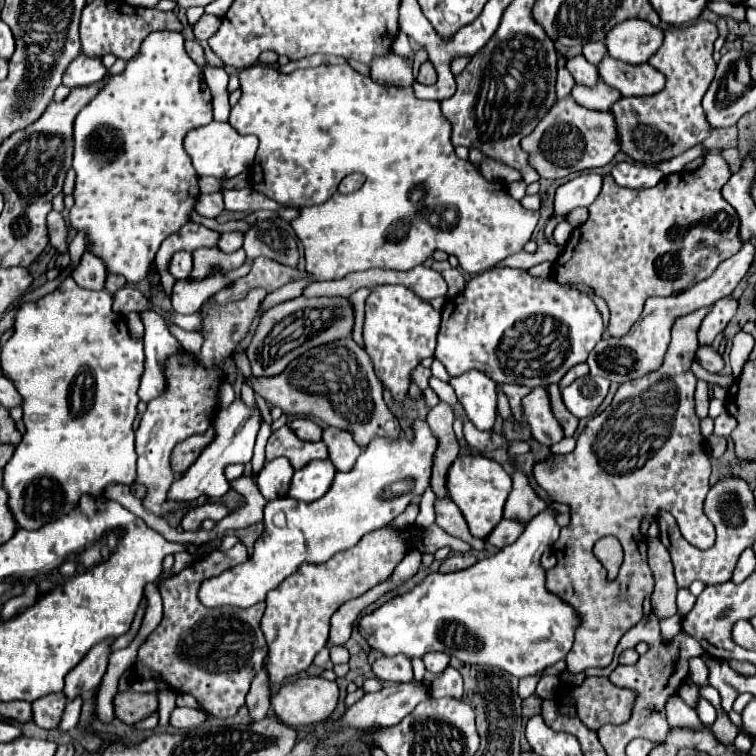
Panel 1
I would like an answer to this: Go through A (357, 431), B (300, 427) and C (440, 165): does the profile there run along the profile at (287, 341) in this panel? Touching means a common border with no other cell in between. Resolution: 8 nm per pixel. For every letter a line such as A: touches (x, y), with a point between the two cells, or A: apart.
A: touches (300, 355)
B: apart
C: touches (280, 303)

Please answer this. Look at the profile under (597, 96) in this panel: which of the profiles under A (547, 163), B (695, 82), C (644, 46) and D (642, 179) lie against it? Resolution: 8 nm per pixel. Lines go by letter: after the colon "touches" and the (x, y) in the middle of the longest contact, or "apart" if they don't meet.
A: touches (587, 106)
B: touches (615, 102)
C: apart
D: apart

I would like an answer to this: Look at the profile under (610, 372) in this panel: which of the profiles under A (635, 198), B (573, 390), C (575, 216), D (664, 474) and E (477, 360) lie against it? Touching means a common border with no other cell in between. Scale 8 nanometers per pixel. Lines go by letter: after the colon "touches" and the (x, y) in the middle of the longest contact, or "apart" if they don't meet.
A: touches (674, 294)
B: touches (602, 376)
C: apart
D: touches (667, 346)
E: touches (594, 347)

